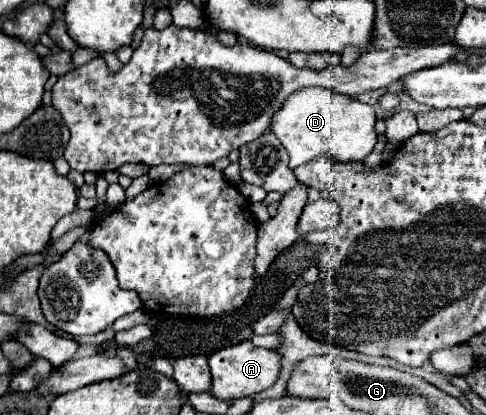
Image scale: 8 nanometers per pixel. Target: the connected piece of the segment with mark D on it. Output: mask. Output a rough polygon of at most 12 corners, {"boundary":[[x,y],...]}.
{"boundary":[[331,90],[291,94],[271,132],[289,168],[363,162],[375,108]]}

